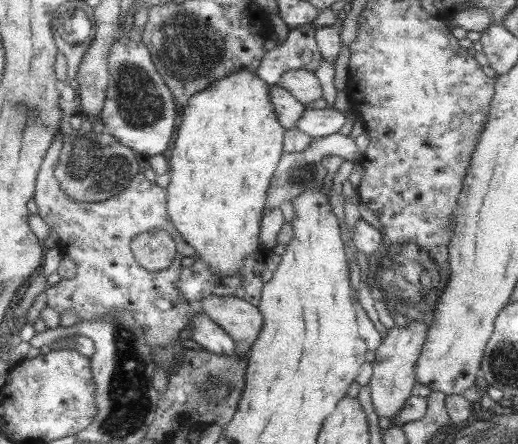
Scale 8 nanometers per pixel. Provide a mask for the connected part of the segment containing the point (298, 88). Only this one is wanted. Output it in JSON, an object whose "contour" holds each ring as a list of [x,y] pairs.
{"contour":[[[290,70],[281,75],[278,85],[288,91],[296,101],[306,106],[322,97],[318,79],[310,71]]]}

